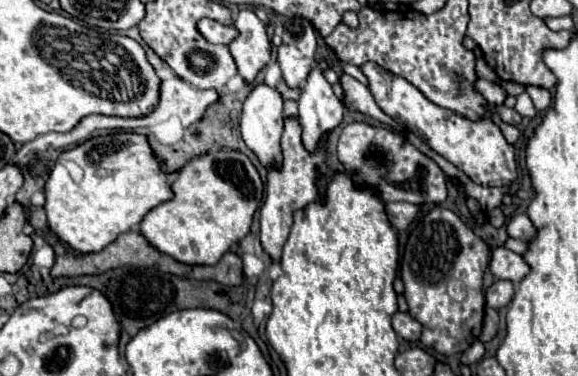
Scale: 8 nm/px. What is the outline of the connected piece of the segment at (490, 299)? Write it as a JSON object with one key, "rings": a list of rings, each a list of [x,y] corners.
{"rings":[[[508,280],[494,282],[486,292],[486,304],[492,308],[502,308],[502,306],[510,304],[512,296],[514,296],[514,284],[512,282],[508,282]]]}

